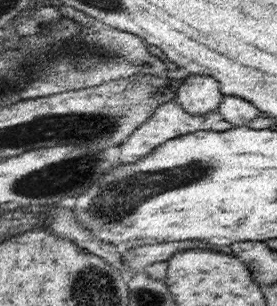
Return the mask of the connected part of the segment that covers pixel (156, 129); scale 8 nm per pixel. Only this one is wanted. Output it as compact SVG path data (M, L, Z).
M175 99L170 100L165 104L160 104L153 113L153 116L151 116L147 122L141 123L141 126L138 126L129 135L129 138L126 138L125 142L122 142L120 145L121 156L119 157L119 164L136 163L137 160L141 160L149 153L155 152L157 146L161 146L163 142L183 136L184 134L189 134L198 130L214 130L221 132L233 127L235 127L234 124L227 122L218 110L212 110L208 115L197 116L185 112Z

